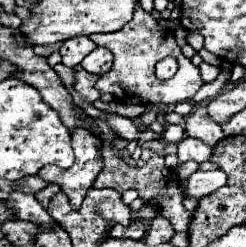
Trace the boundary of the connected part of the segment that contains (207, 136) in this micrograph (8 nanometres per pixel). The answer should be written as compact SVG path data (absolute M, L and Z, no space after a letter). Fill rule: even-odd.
M198 106L192 114L186 116L184 130L188 136L198 138L198 140L206 142L208 146L216 146L224 138L222 128L216 122L212 122L212 118L208 116L204 106Z

